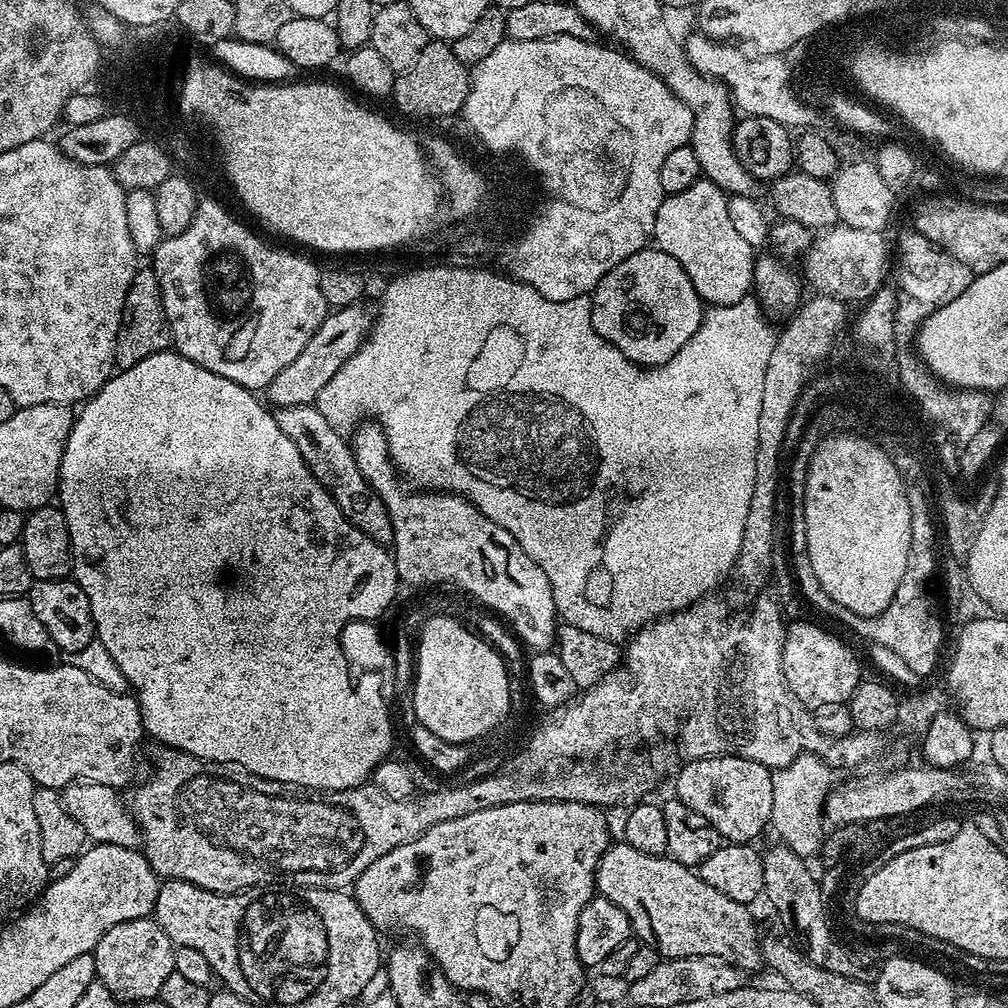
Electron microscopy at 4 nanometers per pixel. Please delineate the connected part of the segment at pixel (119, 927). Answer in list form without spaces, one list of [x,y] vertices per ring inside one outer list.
[[[155,919],[127,920],[115,924],[98,942],[94,953],[96,979],[101,980],[122,1002],[154,1000],[159,997],[162,982],[176,971],[176,948],[172,939],[157,926]]]

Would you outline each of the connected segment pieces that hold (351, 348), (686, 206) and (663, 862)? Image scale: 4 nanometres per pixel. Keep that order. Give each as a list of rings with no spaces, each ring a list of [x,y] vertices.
[[[359,303],[329,311],[322,326],[318,326],[314,338],[306,342],[306,350],[302,350],[302,354],[298,354],[298,358],[294,358],[294,362],[290,362],[290,366],[286,366],[286,370],[282,370],[282,374],[278,374],[278,378],[268,384],[266,395],[269,405],[281,408],[316,403],[322,386],[326,386],[326,382],[330,382],[330,378],[338,374],[342,362],[346,362],[346,358],[359,350],[368,333],[372,331],[374,316],[364,307],[363,303]]]
[[[701,178],[690,186],[690,190],[682,190],[673,196],[665,196],[664,201],[658,206],[658,218],[654,222],[655,247],[660,251],[670,254],[678,262],[678,266],[686,270],[694,290],[700,295],[703,303],[708,306],[721,304],[730,306],[753,291],[755,278],[755,264],[757,257],[750,242],[744,241],[730,223],[730,210],[728,209],[729,197],[712,180]]]
[[[613,843],[600,859],[596,892],[614,902],[614,906],[622,906],[632,923],[635,939],[655,948],[661,957],[677,960],[687,956],[717,956],[748,974],[761,967],[762,936],[756,933],[753,909],[734,902],[734,898],[726,898],[726,894],[707,884],[699,871],[667,855],[647,856],[629,844]]]

